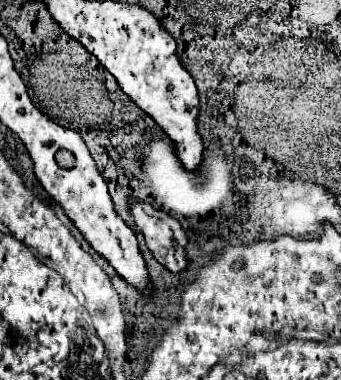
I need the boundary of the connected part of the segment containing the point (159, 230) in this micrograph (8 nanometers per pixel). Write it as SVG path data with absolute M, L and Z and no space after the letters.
M131 200L131 214L155 260L173 274L183 272L189 260L185 254L187 234L183 232L181 224L167 212L155 210L153 206L137 200Z

